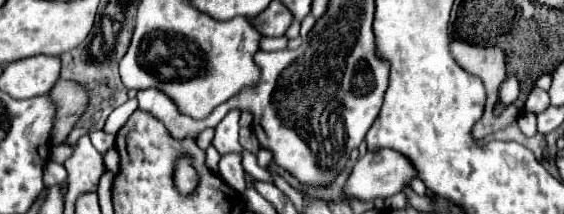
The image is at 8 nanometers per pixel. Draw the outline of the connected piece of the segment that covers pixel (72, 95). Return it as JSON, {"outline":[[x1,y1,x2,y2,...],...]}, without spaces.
{"outline":[[57,81,51,91,49,99,55,105,55,119,53,119,53,129,49,135,51,145,61,145,65,137,71,133,73,125,81,117,87,105,85,91,79,85,73,85,73,81]]}

